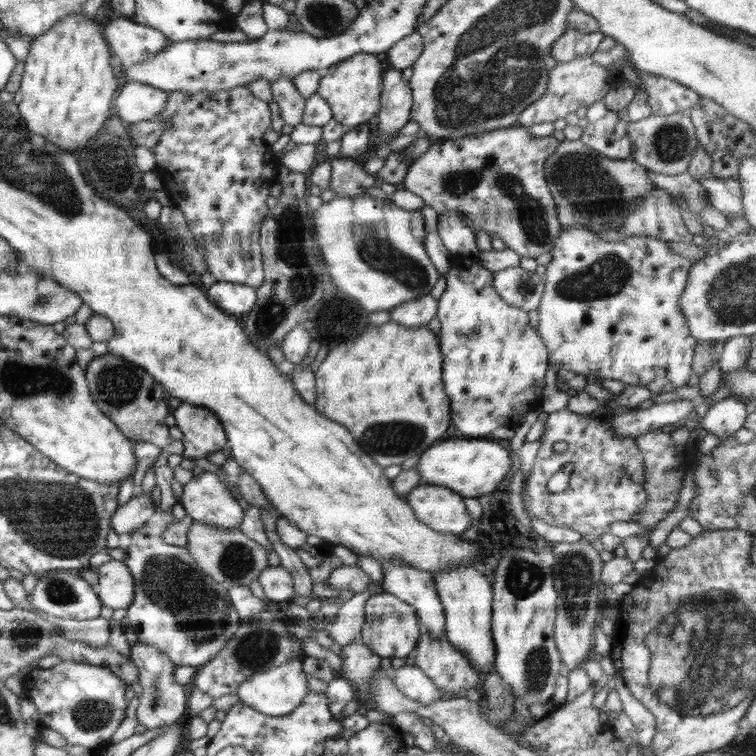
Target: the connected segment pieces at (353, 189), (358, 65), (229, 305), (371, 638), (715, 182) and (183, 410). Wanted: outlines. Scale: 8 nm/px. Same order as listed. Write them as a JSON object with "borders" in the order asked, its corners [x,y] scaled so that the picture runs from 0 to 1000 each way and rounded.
{"borders":[[[[443,209],[438,214],[439,237],[435,250],[447,261],[484,258],[489,249],[503,247],[495,231],[485,230],[476,214]]],[[[474,70],[426,95],[419,123],[437,139],[442,159],[470,168],[501,151],[508,89],[496,71]]],[[[287,373],[276,384],[274,392],[294,411],[321,422],[339,402],[339,382],[329,377]]],[[[505,782],[487,791],[481,803],[476,848],[503,870],[536,870],[545,866],[558,841],[550,804],[524,787]]],[[[940,226],[922,238],[939,262],[940,274],[962,288],[972,290],[983,284],[980,247],[974,237],[951,235]]],[[[241,532],[229,548],[231,563],[243,575],[242,606],[270,606],[302,591],[295,560],[280,541]]]]}

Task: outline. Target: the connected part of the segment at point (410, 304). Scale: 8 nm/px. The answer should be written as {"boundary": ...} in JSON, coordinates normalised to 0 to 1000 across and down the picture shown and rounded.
{"boundary":[[[571,390],[558,392],[550,397],[540,397],[516,410],[519,426],[532,429],[532,431],[558,431],[574,421],[579,410],[579,397]]]}

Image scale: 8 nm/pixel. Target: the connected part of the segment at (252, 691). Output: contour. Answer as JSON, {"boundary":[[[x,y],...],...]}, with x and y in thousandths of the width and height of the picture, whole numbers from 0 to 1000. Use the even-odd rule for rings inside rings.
{"boundary":[[[390,870],[372,881],[341,889],[323,899],[315,910],[315,927],[331,934],[351,946],[362,948],[384,944],[389,937],[405,922],[407,913],[405,893],[401,889],[401,872]]]}

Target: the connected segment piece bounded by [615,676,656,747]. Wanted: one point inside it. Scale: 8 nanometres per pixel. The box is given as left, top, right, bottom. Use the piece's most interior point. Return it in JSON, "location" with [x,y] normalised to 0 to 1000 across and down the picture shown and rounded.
{"location":[851,952]}

